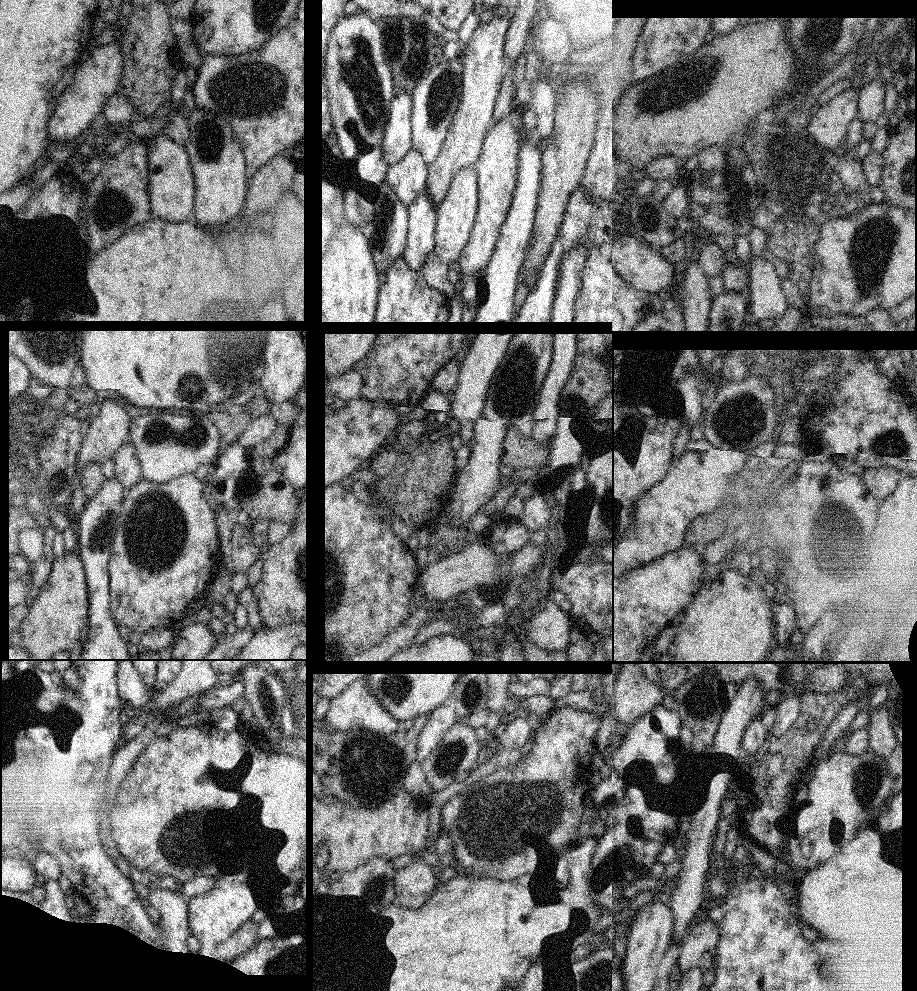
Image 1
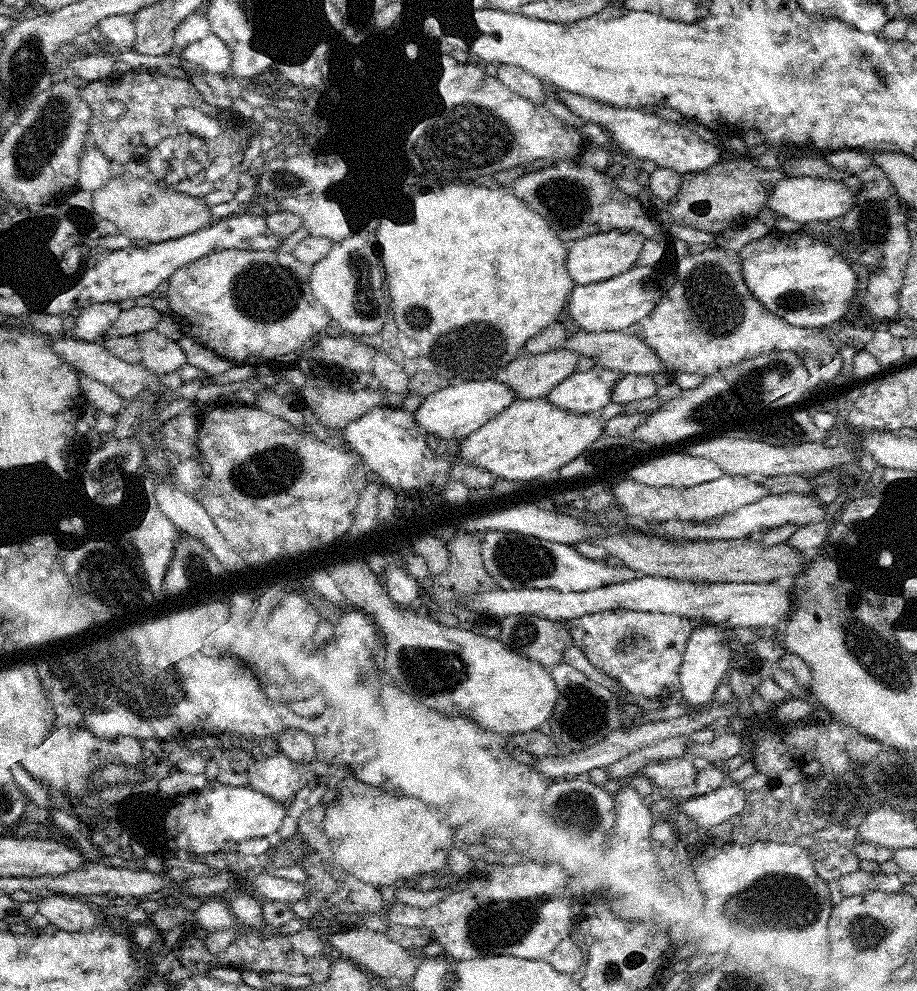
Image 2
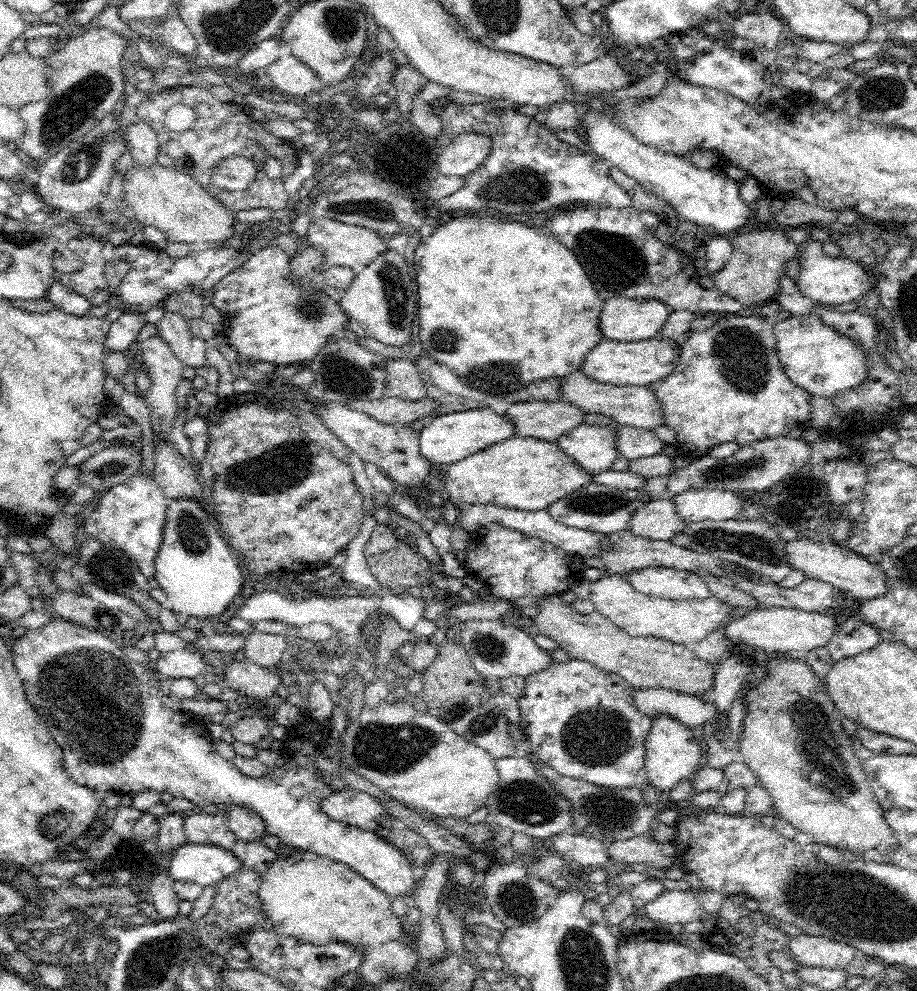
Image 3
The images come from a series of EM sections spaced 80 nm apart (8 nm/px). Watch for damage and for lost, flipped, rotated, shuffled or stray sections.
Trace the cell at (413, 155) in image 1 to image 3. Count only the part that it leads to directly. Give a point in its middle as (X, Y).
(659, 521)

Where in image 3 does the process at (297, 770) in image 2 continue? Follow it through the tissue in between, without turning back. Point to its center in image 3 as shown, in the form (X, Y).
(201, 829)

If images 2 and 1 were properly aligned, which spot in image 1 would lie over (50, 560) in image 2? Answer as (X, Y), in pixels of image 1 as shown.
(346, 824)

